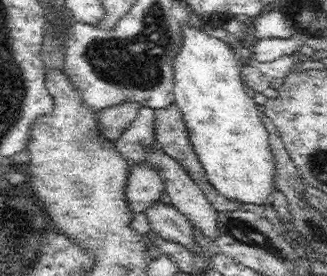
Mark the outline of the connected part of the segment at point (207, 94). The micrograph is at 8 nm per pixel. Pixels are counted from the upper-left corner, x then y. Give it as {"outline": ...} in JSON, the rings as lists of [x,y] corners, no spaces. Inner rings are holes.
{"outline":[[[187,23],[185,28],[185,46],[176,65],[176,87],[174,102],[181,110],[184,119],[189,145],[193,148],[207,181],[226,202],[240,203],[249,209],[260,211],[273,207],[277,186],[277,158],[273,154],[269,141],[269,132],[261,122],[257,104],[245,90],[239,78],[243,61],[235,54],[230,45],[203,32],[191,29]]]}

